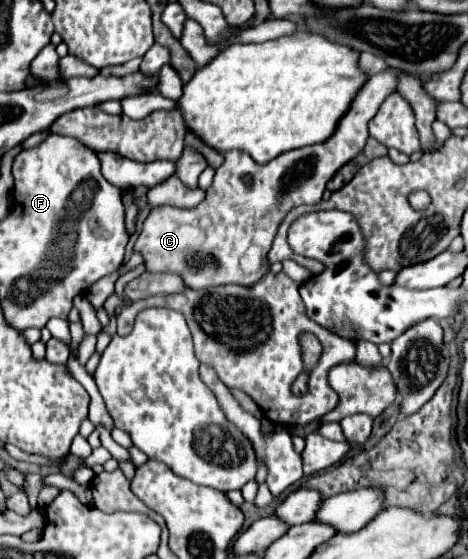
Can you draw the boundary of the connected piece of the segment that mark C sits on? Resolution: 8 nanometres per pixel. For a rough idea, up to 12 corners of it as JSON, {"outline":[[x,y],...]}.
{"outline":[[371,76],[321,144],[255,164],[225,154],[195,208],[151,210],[149,272],[193,290],[247,284],[283,218],[317,204],[397,88]]}

